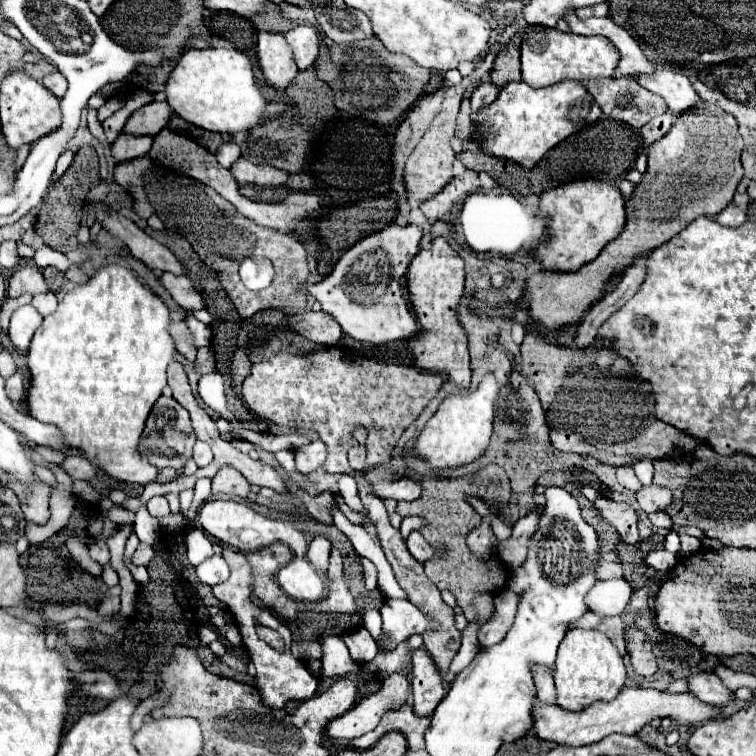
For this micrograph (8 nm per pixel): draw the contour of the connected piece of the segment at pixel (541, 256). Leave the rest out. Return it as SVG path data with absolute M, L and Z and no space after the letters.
M579 180L545 190L539 198L539 212L541 216L551 218L549 238L531 252L531 256L539 260L541 270L555 272L579 270L587 262L595 260L603 246L611 242L611 238L617 238L617 234L625 226L623 196L619 194L619 190L615 190L615 186L599 180Z

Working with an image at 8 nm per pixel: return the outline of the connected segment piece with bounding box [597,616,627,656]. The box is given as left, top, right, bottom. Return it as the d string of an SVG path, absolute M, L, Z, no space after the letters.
M611 616L611 618L603 618L601 624L597 626L599 632L607 634L607 638L617 646L619 654L625 656L625 638L623 638L623 622L619 616Z

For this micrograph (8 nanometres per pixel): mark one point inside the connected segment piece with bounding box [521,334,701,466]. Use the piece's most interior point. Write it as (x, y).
(593, 405)

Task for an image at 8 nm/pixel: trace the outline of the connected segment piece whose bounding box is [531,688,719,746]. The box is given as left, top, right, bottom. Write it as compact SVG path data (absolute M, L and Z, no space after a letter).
M623 688L619 696L611 702L595 702L583 712L567 712L555 704L547 702L535 702L531 708L533 714L533 734L541 740L549 740L555 744L565 746L585 746L601 742L609 734L637 734L647 722L653 718L671 718L679 724L691 724L691 722L707 722L719 714L719 710L711 704L699 702L695 696L683 692L683 694L667 694L653 688Z

